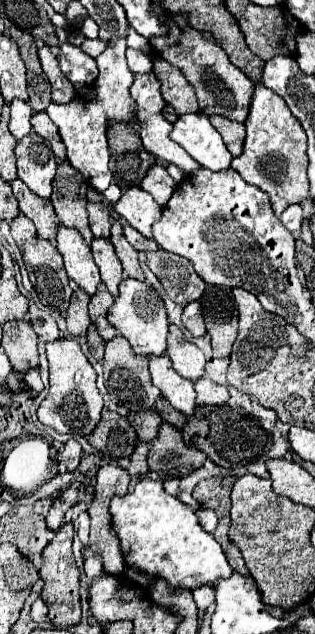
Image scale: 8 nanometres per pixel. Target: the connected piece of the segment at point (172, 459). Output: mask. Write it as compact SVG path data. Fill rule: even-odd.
M162 422L158 436L150 442L148 466L162 480L182 478L190 470L200 468L204 460L206 460L206 454L196 448L188 448L182 440L180 430L168 422Z

